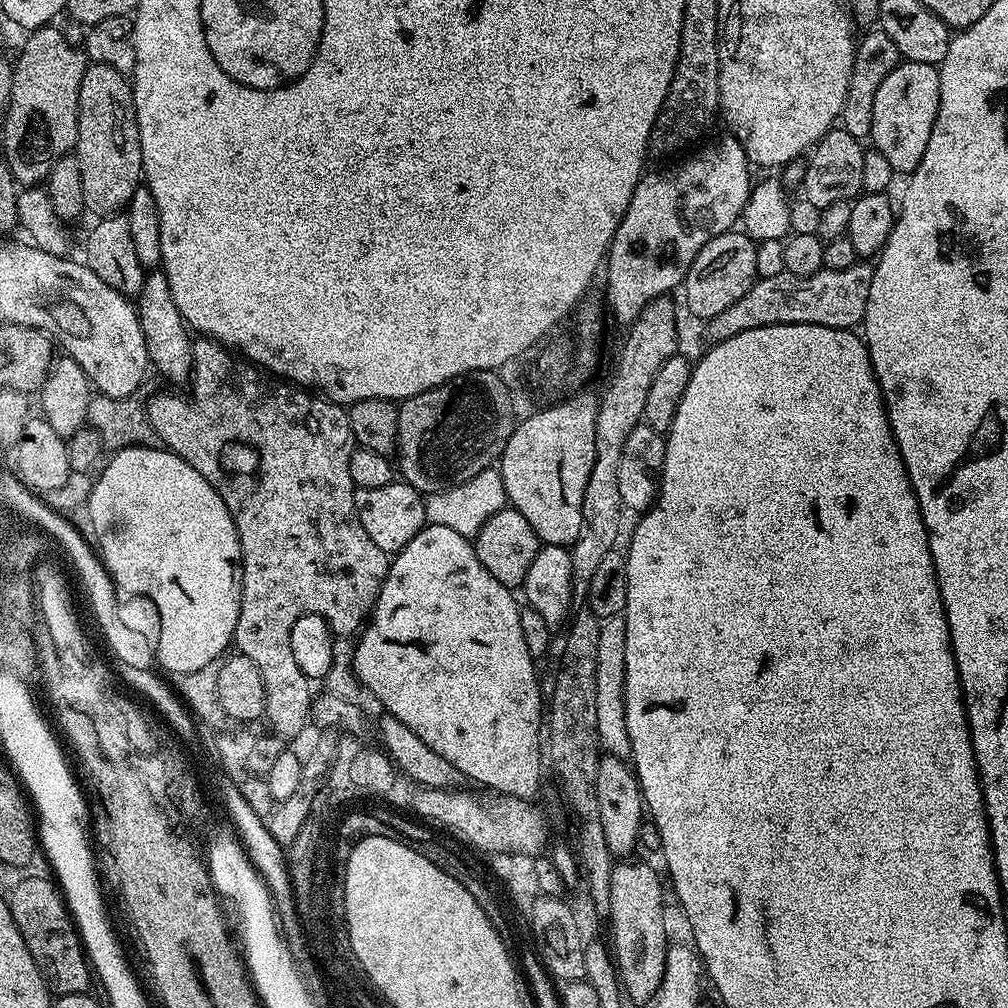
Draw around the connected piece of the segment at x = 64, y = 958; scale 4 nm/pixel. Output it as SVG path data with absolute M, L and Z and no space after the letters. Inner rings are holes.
M28 876L13 886L12 893L7 893L6 899L14 926L18 934L22 934L26 950L30 950L30 958L34 958L34 966L38 966L53 997L87 993L88 983L94 980L94 972L84 941L80 939L76 922L57 881L52 878L47 880L44 876Z

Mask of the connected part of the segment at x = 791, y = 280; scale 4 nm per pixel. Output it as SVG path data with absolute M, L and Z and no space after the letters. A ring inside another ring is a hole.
M858 262L854 266L850 266L846 270L830 270L829 268L821 268L818 274L810 274L806 278L798 278L791 276L788 272L783 270L777 271L777 276L768 276L757 279L754 286L750 286L750 290L746 290L746 294L742 294L742 298L738 298L738 302L734 302L734 306L727 307L722 310L722 314L718 314L714 319L707 321L706 336L709 341L715 342L717 340L725 340L734 334L742 334L742 330L754 330L758 326L774 326L775 324L817 324L818 326L830 326L831 328L847 328L849 330L855 329L861 323L866 314L866 302L870 298L870 282L872 281L873 265L868 262Z

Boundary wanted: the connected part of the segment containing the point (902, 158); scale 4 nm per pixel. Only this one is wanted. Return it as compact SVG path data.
M904 60L886 74L882 86L878 86L878 94L874 94L870 143L875 151L882 154L882 158L886 158L886 162L890 162L893 173L911 174L922 162L939 105L940 70L937 65Z

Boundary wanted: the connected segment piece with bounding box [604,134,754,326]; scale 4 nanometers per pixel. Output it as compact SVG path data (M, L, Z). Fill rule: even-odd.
M723 135L709 148L701 152L693 151L693 156L682 161L677 168L668 168L665 172L645 171L634 186L630 206L614 234L606 257L608 281L604 284L604 296L608 299L613 318L621 326L632 324L649 300L675 293L683 285L694 258L698 258L698 250L702 250L710 238L718 238L718 234L729 231L735 225L732 223L735 220L737 223L743 217L748 196L752 193L754 177L748 173L750 165L736 137Z

